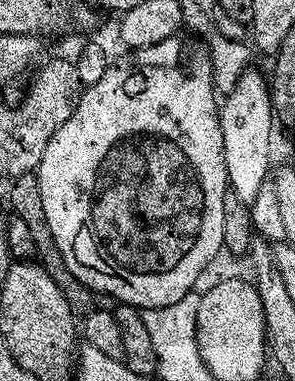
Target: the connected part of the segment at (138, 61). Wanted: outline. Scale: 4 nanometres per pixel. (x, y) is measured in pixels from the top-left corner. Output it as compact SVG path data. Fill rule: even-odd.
M178 34L171 36L157 45L147 46L146 48L139 48L130 51L122 58L118 64L110 63L103 74L103 78L94 85L86 87L81 93L81 98L78 100L75 110L71 114L71 118L67 118L67 122L63 122L63 126L59 126L59 130L55 134L55 138L51 138L51 142L47 142L47 150L41 159L41 165L36 170L37 185L43 194L43 214L47 218L47 226L51 226L51 234L55 238L55 242L59 246L59 254L63 254L63 262L67 266L67 270L71 270L71 274L75 274L75 278L80 284L84 285L86 289L92 290L94 288L97 292L102 292L105 296L114 296L115 301L122 305L129 305L133 308L144 310L147 308L159 308L171 306L175 302L179 302L184 296L190 295L194 291L193 287L197 284L197 279L205 272L205 267L212 262L217 256L217 251L221 252L223 248L223 200L224 194L227 191L229 183L229 175L225 169L225 155L223 154L223 134L221 133L221 117L219 115L219 100L215 95L213 87L213 72L211 58L209 57L208 46L205 40L201 38L190 38L187 41L183 38L184 35Z

